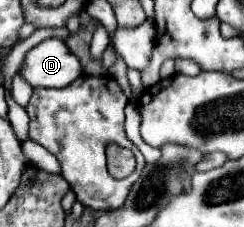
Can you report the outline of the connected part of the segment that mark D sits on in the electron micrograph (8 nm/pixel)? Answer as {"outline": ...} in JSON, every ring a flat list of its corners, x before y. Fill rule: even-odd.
{"outline":[[47,38,27,52,21,74,31,86,65,88,79,78,83,70,79,58,61,38]]}

